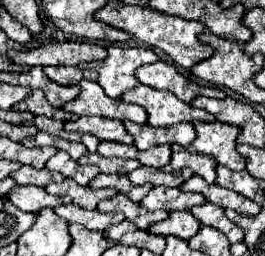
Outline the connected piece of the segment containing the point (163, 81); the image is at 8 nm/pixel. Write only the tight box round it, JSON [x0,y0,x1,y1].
[135,61,225,103]

